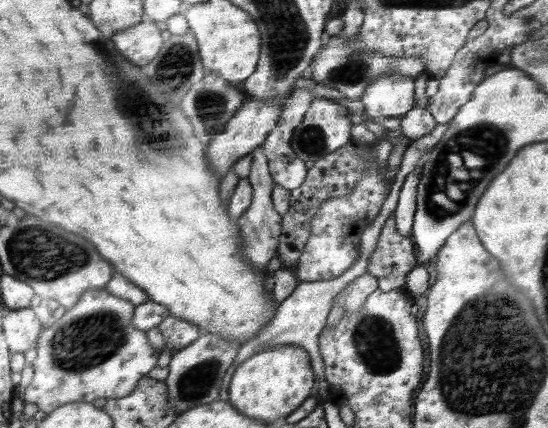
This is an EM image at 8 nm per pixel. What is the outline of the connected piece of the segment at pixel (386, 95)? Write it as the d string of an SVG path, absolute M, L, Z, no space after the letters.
M398 71L382 73L374 79L360 102L371 117L401 118L415 107L414 79L402 77Z

